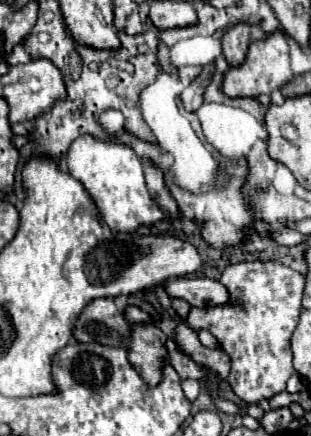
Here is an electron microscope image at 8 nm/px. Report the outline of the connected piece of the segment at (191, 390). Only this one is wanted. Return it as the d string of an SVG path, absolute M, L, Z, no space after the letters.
M185 379L181 383L182 390L190 402L194 402L200 392L200 384L197 380Z

